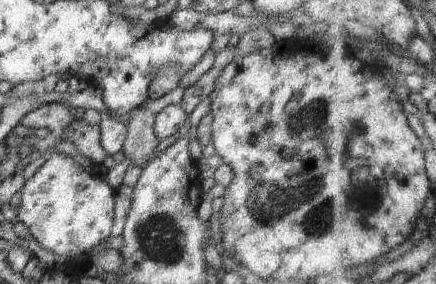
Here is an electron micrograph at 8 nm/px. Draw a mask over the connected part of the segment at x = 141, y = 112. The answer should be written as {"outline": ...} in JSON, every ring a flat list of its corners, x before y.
{"outline":[[147,107,136,109,136,113,126,122,128,130,124,140,124,152,135,166,145,166,153,156,153,150,159,143,154,133,156,114]]}

